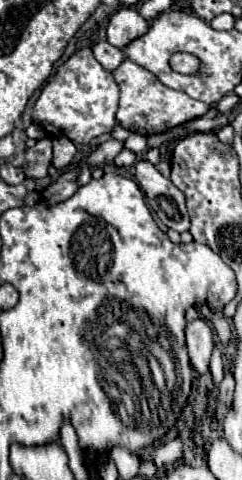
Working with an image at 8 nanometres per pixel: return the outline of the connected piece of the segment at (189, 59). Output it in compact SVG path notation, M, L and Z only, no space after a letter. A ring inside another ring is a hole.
M183 52L173 54L170 58L170 65L174 71L189 74L189 76L195 76L199 72L199 68L201 68L199 58Z

